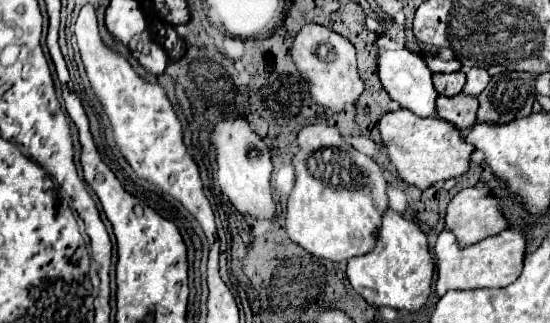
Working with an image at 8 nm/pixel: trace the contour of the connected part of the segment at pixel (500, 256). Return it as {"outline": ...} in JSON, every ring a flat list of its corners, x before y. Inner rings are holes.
{"outline":[[450,230,438,234,434,258,438,266,436,294,444,296,448,290,474,290,474,288,504,288,512,284,524,266,526,236,518,230,504,230,492,238,484,238,472,246,462,248]]}

